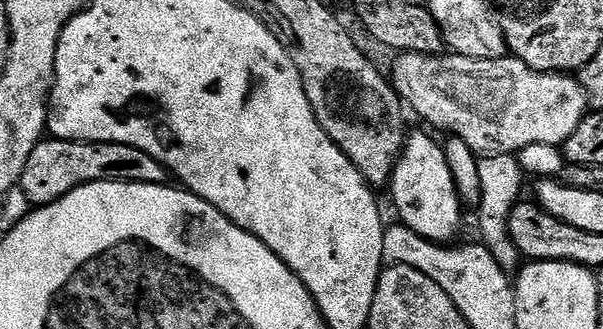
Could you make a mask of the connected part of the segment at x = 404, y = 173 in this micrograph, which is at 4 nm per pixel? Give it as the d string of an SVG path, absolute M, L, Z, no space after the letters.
M414 132L404 139L403 153L391 174L391 200L399 211L398 219L406 228L435 244L447 244L458 234L465 208L457 194L444 145L423 132Z

